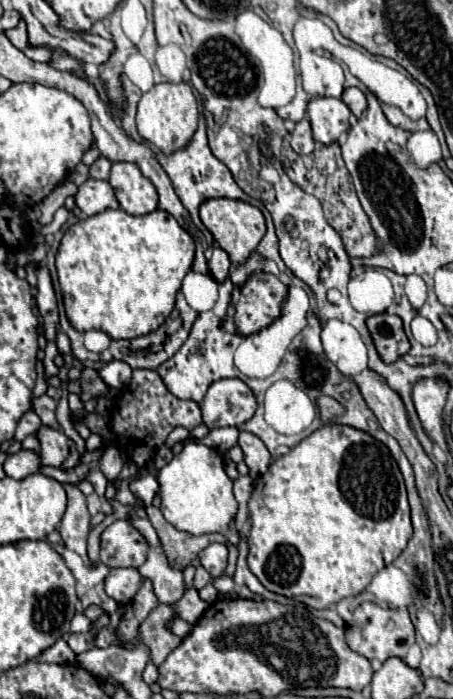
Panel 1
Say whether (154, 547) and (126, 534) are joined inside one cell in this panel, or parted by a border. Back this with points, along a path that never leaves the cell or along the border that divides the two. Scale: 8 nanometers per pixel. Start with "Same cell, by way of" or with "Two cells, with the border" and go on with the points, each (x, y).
Two cells, with the border (127, 519), (138, 531), (140, 531), (140, 533), (144, 536), (144, 541), (146, 541), (146, 543), (148, 544), (148, 554), (146, 562), (138, 569)

